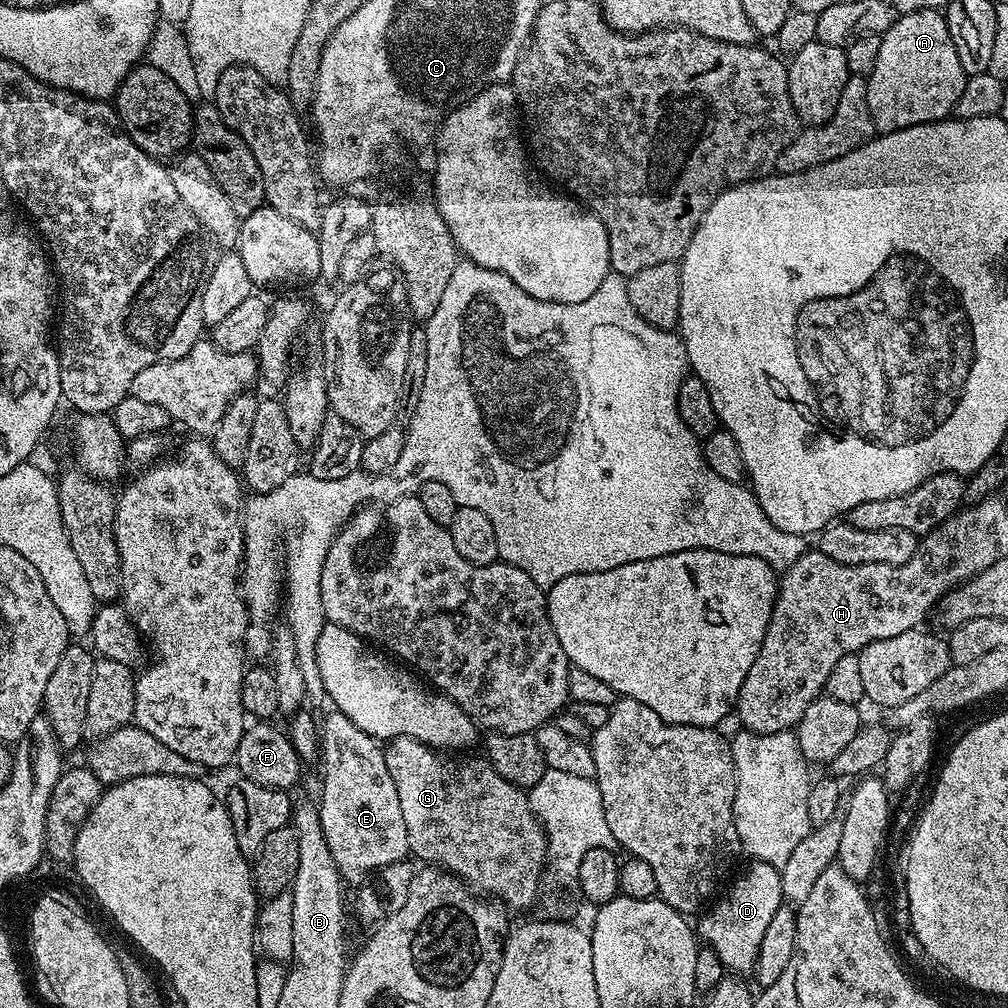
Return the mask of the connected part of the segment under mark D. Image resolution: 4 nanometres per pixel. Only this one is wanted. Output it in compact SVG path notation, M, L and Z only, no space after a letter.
M751 861L749 867L729 883L730 888L707 909L708 914L697 923L696 932L699 939L707 947L713 948L722 960L722 966L729 973L744 974L740 972L751 973L756 966L758 958L758 946L762 946L762 937L767 929L768 923L774 918L774 914L783 907L784 899L782 894L782 884L779 869L770 863L760 861Z

